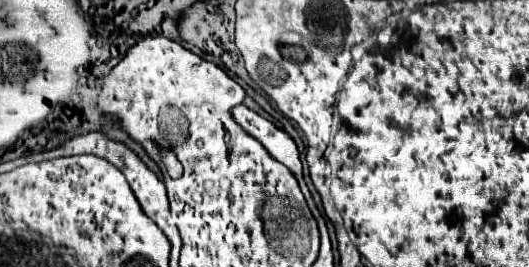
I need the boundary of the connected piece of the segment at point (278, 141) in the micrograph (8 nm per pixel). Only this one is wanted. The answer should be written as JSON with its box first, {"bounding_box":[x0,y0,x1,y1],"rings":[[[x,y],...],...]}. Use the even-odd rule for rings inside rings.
{"bounding_box":[232,105,306,185],"rings":[[[246,105],[232,107],[232,117],[248,135],[258,139],[276,161],[284,163],[294,173],[294,177],[298,179],[300,185],[306,185],[306,181],[302,177],[302,163],[300,163],[298,147],[286,131],[278,129],[274,123],[260,117]]]}

